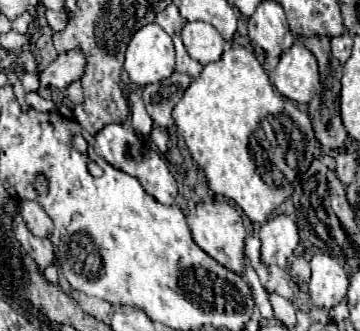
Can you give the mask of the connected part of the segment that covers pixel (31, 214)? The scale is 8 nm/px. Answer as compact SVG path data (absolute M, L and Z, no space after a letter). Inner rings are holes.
M20 202L20 214L34 236L48 238L52 234L52 220L38 202Z

